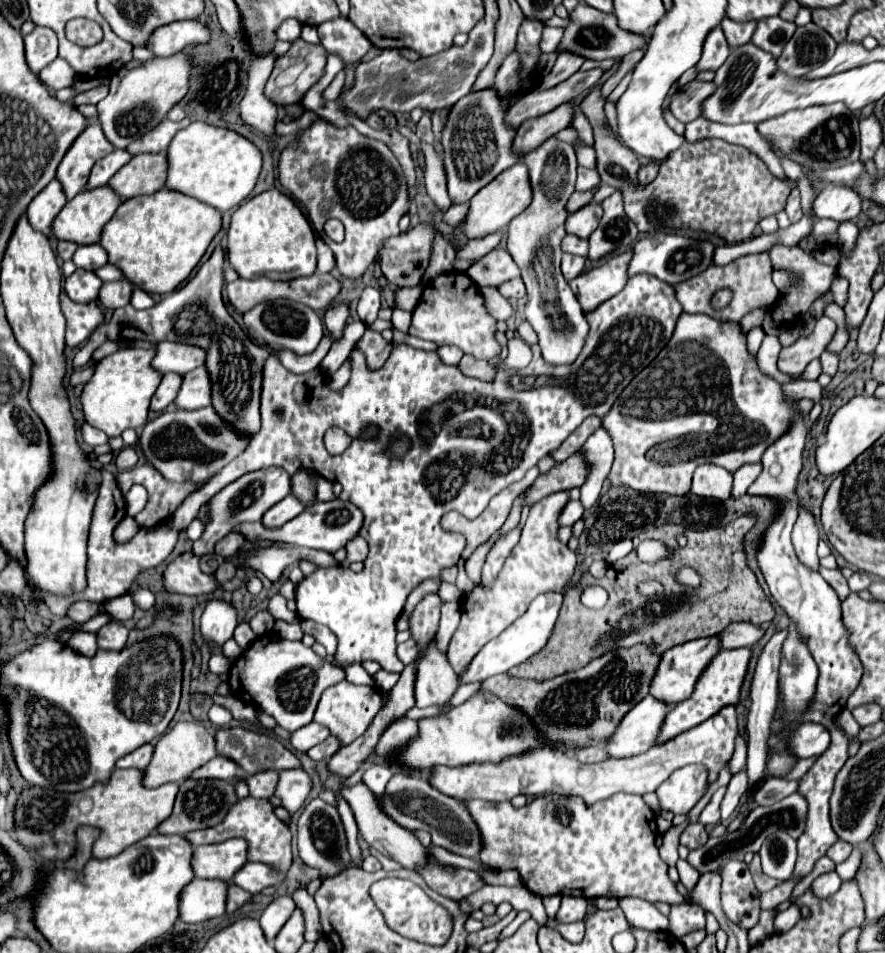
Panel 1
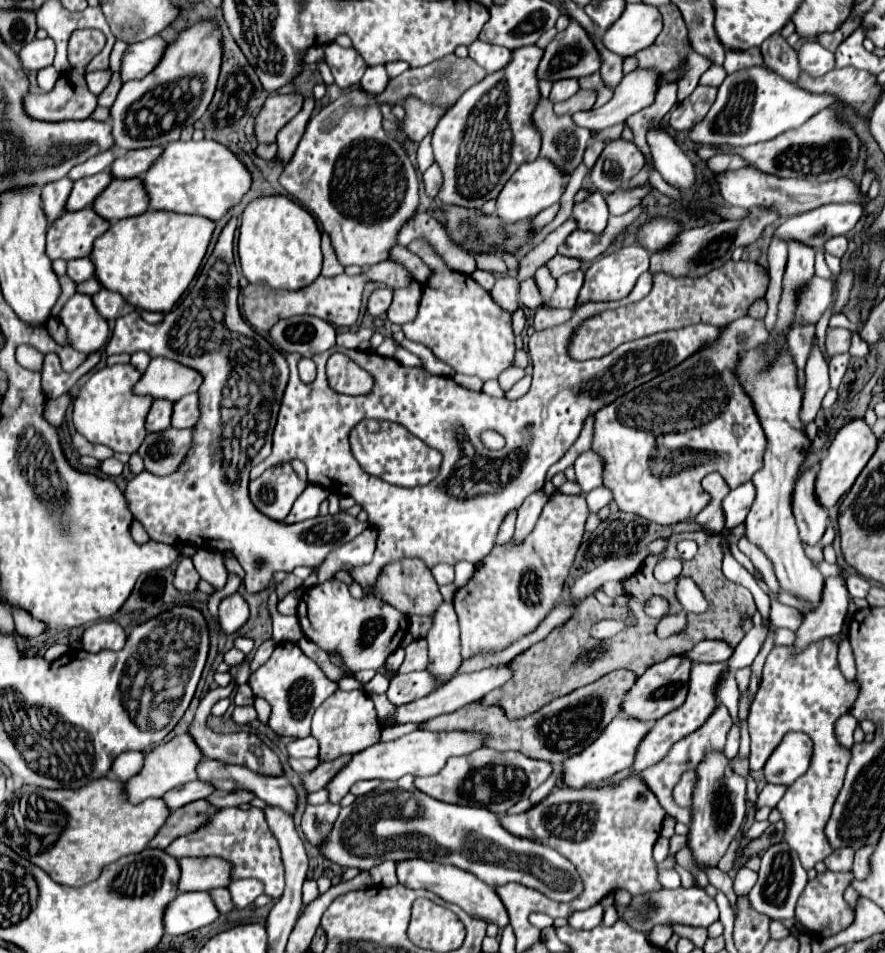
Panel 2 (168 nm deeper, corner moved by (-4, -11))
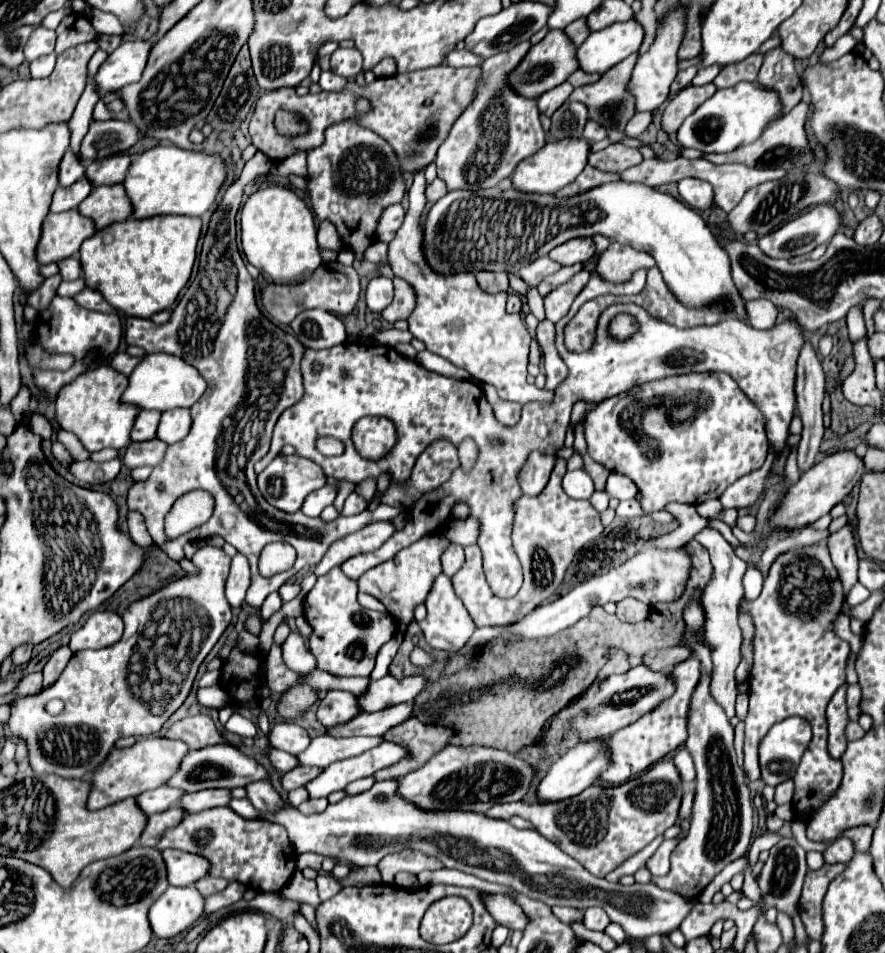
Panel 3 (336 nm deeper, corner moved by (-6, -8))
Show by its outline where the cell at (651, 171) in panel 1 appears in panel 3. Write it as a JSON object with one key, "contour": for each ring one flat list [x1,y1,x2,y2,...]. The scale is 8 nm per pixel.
{"contour":[[572,238,556,246,548,256,564,266,570,266,576,262,588,262,594,254,596,254,596,244,592,238]]}

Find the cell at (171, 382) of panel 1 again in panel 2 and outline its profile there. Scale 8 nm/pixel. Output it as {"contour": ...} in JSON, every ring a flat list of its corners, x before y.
{"contour":[[156,399,146,415,146,431,158,433,170,427,170,415,172,415,172,403,164,399]]}

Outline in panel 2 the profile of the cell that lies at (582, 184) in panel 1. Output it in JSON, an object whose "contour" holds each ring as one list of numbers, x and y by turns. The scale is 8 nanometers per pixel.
{"contour":[[592,191,584,203,574,205,574,219,580,231,590,231,594,235,602,235,608,223,608,207,604,195,600,191]]}

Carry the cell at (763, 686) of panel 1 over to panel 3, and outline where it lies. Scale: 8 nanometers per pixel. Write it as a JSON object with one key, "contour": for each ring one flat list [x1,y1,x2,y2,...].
{"contour":[[844,526,840,532,828,536,826,544,828,544,828,552,830,552,832,564,838,572,838,580,842,584,842,594,844,594,844,600,846,600,852,586,858,582,858,576,856,576,858,554,856,554,854,538,852,538,852,528]]}

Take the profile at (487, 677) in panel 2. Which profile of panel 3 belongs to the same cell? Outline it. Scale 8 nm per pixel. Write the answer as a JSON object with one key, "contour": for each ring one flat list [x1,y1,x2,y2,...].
{"contour":[[402,702,392,708,384,708,378,712,364,712,350,720,350,724,342,724,332,728,328,734,332,736,380,736,386,734,390,728,406,722,414,716,414,704]]}

